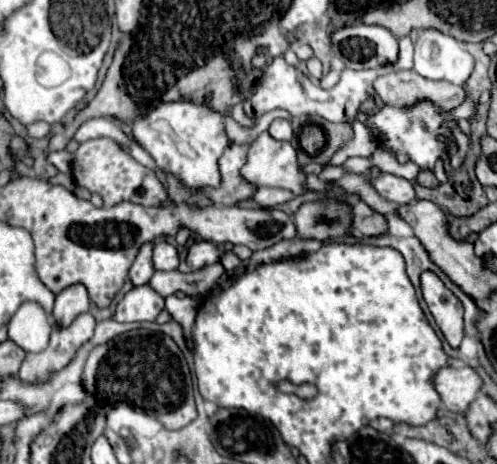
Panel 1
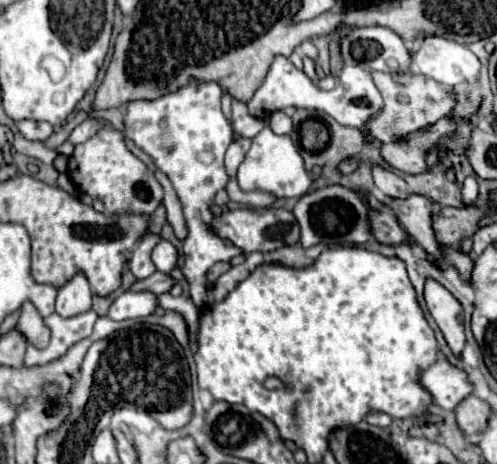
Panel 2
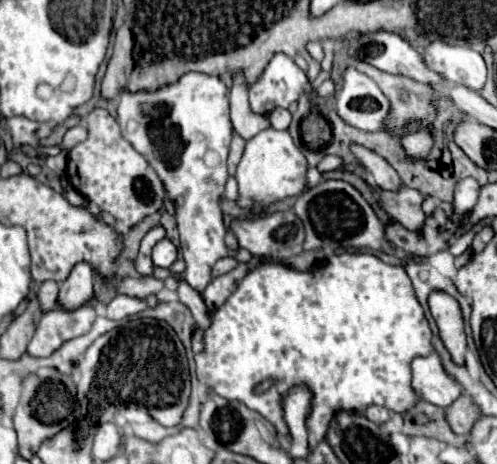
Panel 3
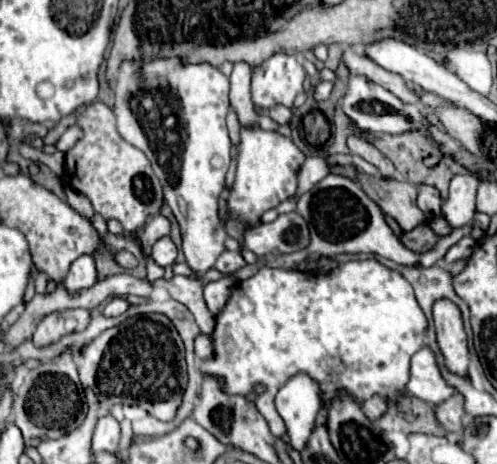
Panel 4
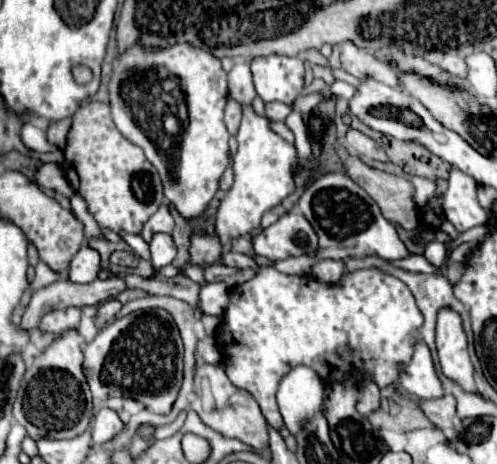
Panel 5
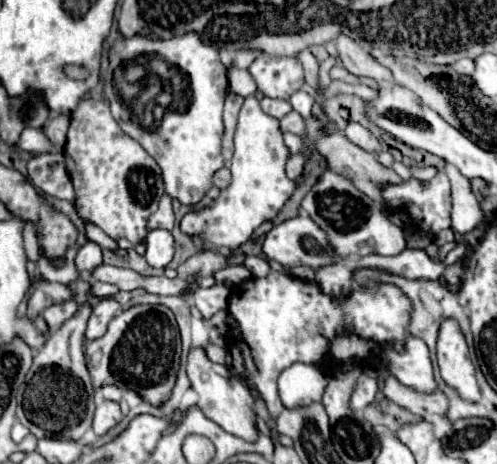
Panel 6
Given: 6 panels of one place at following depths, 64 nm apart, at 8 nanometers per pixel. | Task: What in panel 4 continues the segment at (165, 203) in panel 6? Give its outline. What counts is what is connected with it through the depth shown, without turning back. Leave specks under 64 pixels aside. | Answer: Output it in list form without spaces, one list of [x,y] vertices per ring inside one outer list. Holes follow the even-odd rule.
[[[158,214],[158,216],[150,218],[150,220],[146,222],[144,236],[140,238],[144,258],[148,258],[148,256],[150,256],[154,242],[156,242],[156,240],[160,240],[160,238],[164,238],[164,236],[168,236],[168,234],[170,234],[170,222],[168,222],[164,216],[160,216],[160,214]]]

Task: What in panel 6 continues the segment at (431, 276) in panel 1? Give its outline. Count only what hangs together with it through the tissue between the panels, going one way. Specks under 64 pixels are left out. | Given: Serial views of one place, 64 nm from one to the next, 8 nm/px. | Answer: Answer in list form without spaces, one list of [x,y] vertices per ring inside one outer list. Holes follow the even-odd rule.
[[[446,318],[440,324],[438,334],[438,366],[444,382],[452,386],[464,400],[478,402],[480,388],[474,376],[474,364],[464,340],[464,334],[454,318]]]

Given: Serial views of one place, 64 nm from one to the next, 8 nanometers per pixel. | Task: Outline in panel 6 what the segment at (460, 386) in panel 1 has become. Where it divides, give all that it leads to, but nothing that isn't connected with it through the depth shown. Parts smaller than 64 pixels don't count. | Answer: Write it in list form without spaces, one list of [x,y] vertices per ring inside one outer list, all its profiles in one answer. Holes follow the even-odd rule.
[[[408,336],[402,354],[396,354],[390,346],[384,348],[384,354],[388,360],[388,370],[400,384],[422,394],[432,394],[438,390],[438,384],[432,374],[430,352],[424,340]]]

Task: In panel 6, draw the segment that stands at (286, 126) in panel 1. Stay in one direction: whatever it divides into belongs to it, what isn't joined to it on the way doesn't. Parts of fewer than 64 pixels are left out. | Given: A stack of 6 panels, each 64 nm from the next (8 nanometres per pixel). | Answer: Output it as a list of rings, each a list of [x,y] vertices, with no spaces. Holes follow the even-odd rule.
[[[262,98],[260,106],[262,106],[262,110],[264,110],[268,116],[274,116],[276,120],[284,118],[284,116],[292,110],[290,102],[286,102],[286,100],[272,100],[272,98]]]

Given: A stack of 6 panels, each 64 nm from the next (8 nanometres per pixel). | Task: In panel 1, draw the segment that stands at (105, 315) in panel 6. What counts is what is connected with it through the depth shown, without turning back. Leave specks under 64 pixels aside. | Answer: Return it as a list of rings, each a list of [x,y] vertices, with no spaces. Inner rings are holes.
[[[150,286],[132,288],[116,306],[116,322],[154,322],[164,308],[164,298]]]

